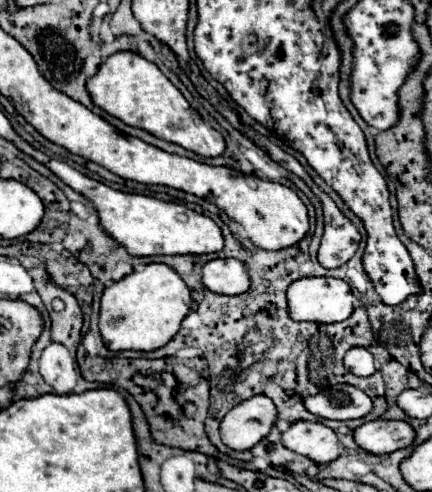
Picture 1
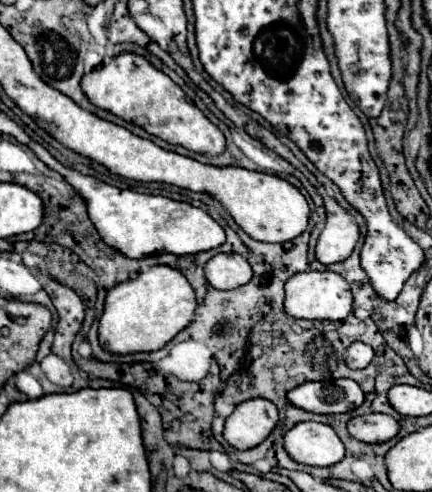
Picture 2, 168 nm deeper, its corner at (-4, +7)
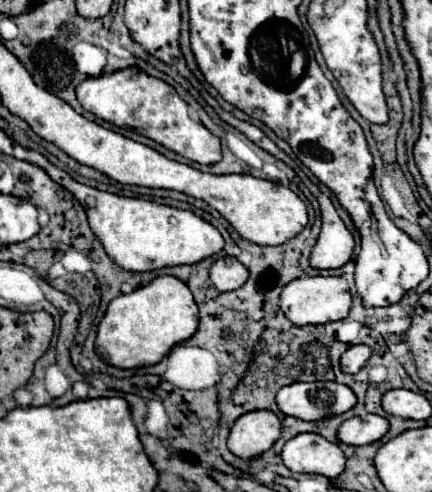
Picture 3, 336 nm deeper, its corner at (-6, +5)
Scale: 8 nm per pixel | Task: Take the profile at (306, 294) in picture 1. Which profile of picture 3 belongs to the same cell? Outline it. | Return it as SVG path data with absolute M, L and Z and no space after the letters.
M302 275L290 281L280 295L280 309L294 325L318 325L318 323L332 323L348 317L352 307L352 297L348 291L348 283L342 277L310 277Z

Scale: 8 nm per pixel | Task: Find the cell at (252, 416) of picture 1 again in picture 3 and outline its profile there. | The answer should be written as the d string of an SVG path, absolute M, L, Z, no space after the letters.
M250 411L240 415L228 437L228 449L240 459L252 459L268 451L280 437L280 419L268 411Z

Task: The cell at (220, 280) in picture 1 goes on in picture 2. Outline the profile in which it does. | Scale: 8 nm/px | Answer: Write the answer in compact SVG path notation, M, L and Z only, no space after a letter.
M218 253L208 261L204 271L214 289L236 289L252 279L250 263L238 253Z

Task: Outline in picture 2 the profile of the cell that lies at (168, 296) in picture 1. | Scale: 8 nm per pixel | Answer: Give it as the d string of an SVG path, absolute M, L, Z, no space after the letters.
M156 265L150 271L140 273L136 279L120 283L108 291L104 313L100 317L98 341L104 351L114 355L158 351L190 325L194 311L196 297L186 277L178 269Z

